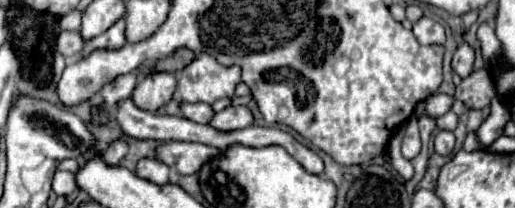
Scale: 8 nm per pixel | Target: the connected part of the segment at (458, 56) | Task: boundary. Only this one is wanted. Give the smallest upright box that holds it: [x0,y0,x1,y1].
[452,42,474,78]

